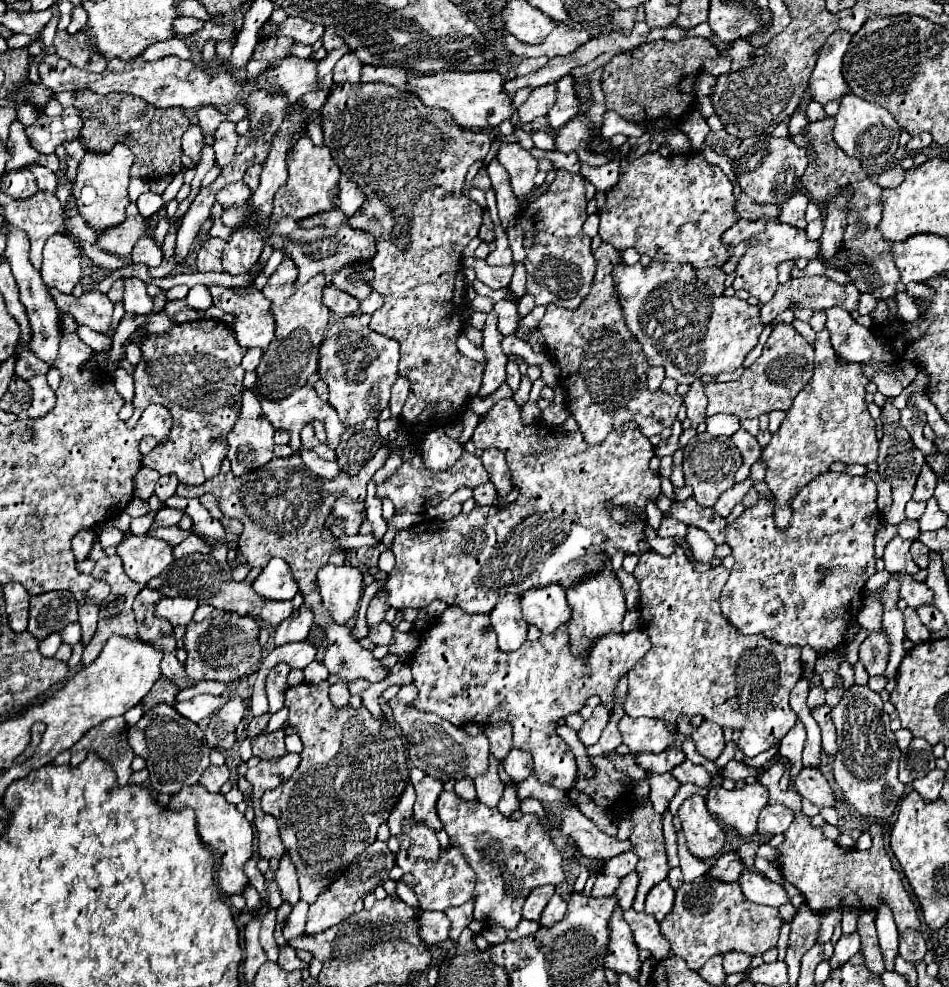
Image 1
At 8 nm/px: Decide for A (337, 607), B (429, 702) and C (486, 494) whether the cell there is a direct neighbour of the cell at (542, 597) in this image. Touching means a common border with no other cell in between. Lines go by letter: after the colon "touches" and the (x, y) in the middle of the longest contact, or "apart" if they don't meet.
A: apart
B: touches (555, 630)
C: apart

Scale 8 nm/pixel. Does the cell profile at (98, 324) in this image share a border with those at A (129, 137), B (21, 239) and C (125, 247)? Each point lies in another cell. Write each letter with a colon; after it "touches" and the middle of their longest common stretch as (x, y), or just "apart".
A: apart
B: touches (53, 299)
C: apart

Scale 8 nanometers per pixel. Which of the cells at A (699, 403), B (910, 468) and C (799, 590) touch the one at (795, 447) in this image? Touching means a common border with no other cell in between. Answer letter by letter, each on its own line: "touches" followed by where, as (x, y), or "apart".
A: apart
B: touches (877, 451)
C: touches (790, 503)

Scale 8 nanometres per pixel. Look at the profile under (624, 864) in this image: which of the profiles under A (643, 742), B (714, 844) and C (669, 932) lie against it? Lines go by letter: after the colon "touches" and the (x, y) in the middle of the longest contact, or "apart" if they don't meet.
A: apart
B: apart
C: apart

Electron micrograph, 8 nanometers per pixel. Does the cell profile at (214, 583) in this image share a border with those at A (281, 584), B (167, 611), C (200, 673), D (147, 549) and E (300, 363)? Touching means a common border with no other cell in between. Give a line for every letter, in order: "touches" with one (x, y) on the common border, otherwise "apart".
A: touches (267, 598)
B: touches (183, 596)
C: touches (239, 614)
D: touches (161, 572)
E: apart

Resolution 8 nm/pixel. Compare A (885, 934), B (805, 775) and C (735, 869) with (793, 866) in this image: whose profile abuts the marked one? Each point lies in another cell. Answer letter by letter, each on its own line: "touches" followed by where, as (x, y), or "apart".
A: touches (891, 911)
B: touches (795, 790)
C: apart

